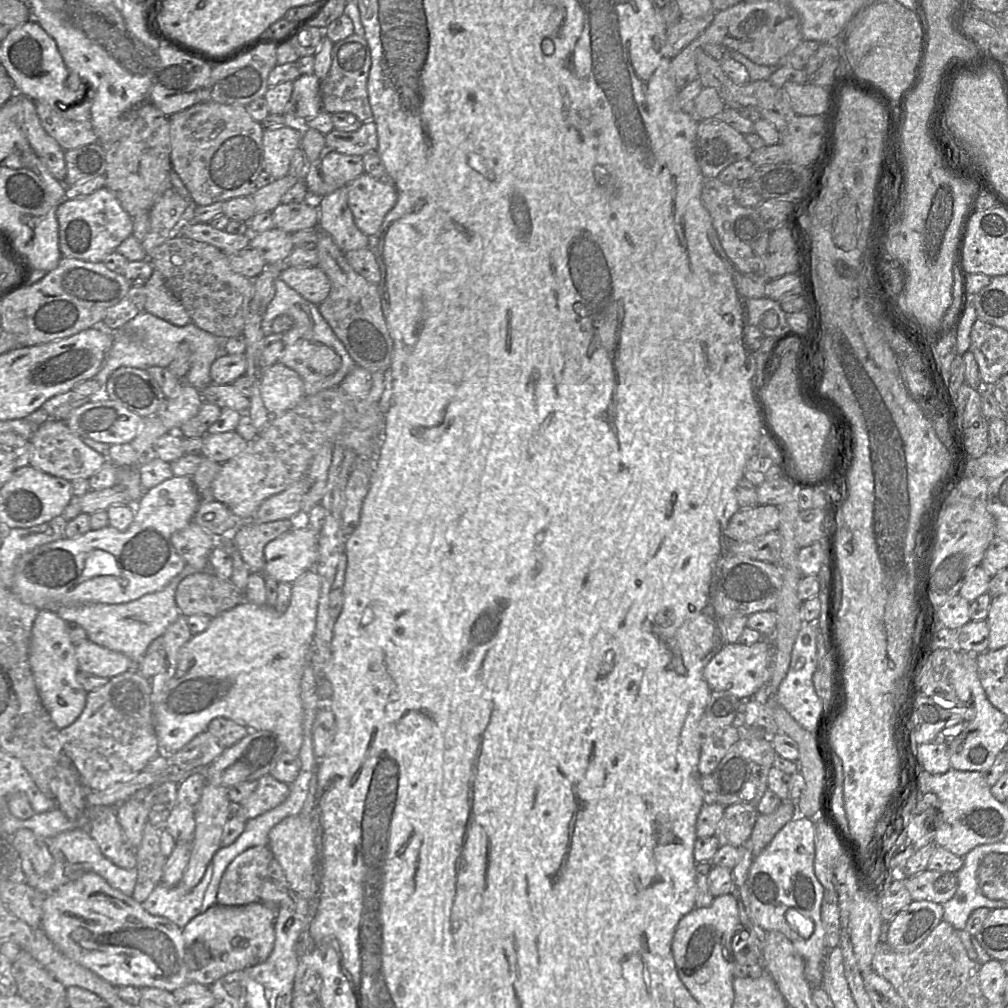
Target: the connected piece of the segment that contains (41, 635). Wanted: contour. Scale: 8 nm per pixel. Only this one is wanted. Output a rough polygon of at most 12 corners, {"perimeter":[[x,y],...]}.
{"perimeter":[[35,618],[29,663],[59,730],[85,708],[88,692],[66,621]]}

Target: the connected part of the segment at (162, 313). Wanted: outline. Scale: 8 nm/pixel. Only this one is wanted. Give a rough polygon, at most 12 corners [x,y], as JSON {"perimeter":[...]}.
{"perimeter":[[158,270],[144,286],[144,311],[176,326],[192,323]]}

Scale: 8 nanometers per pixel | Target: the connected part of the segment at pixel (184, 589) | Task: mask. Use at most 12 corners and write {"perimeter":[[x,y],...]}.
{"perimeter":[[205,569],[182,580],[182,615],[213,618],[244,602],[230,580]]}

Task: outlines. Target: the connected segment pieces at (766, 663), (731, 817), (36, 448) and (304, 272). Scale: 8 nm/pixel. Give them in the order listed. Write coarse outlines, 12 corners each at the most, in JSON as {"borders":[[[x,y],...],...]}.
{"borders":[[[766,639],[725,643],[703,670],[712,692],[749,699],[771,676]],[[757,804],[725,807],[714,835],[720,846],[743,845]],[[63,420],[31,440],[30,466],[70,482],[89,479],[107,458]],[[284,267],[279,279],[316,305],[327,298],[319,267]]]}

